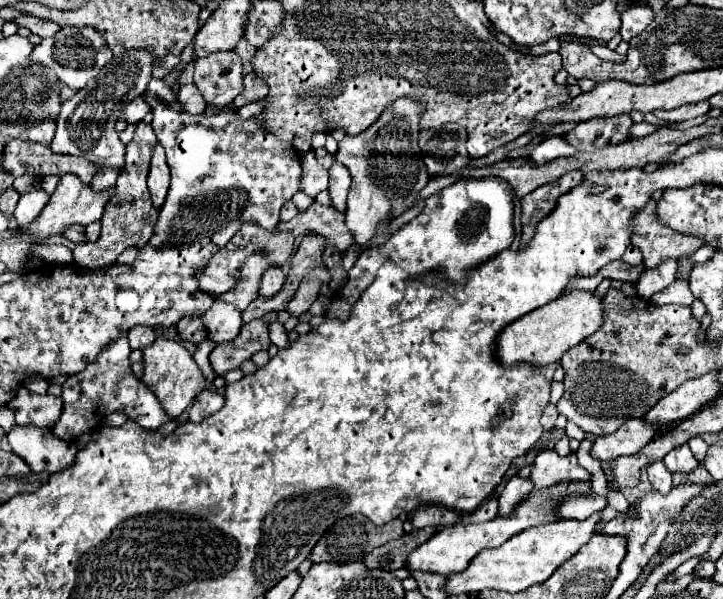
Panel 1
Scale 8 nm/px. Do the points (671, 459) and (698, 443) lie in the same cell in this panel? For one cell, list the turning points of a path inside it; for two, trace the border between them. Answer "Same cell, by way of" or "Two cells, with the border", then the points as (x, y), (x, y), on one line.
Two cells, with the border (688, 443), (688, 446), (690, 447), (692, 454), (696, 457), (697, 463), (702, 464)

